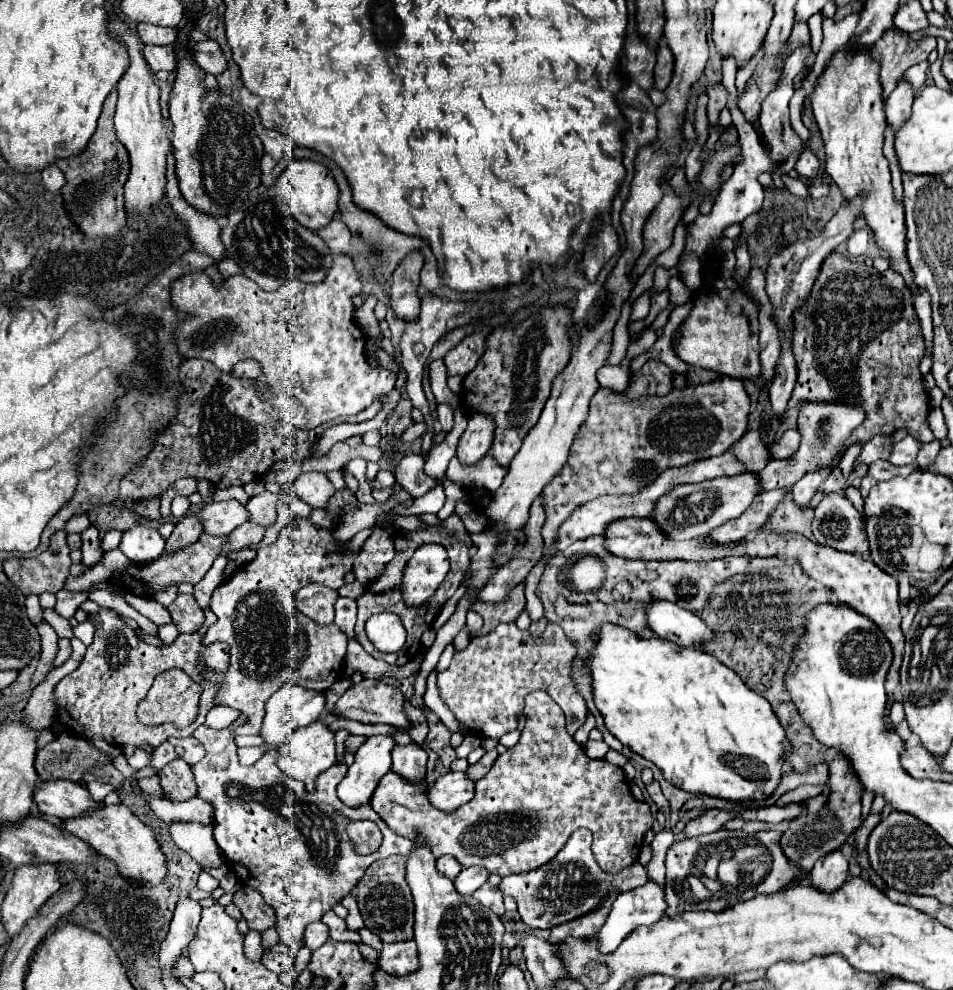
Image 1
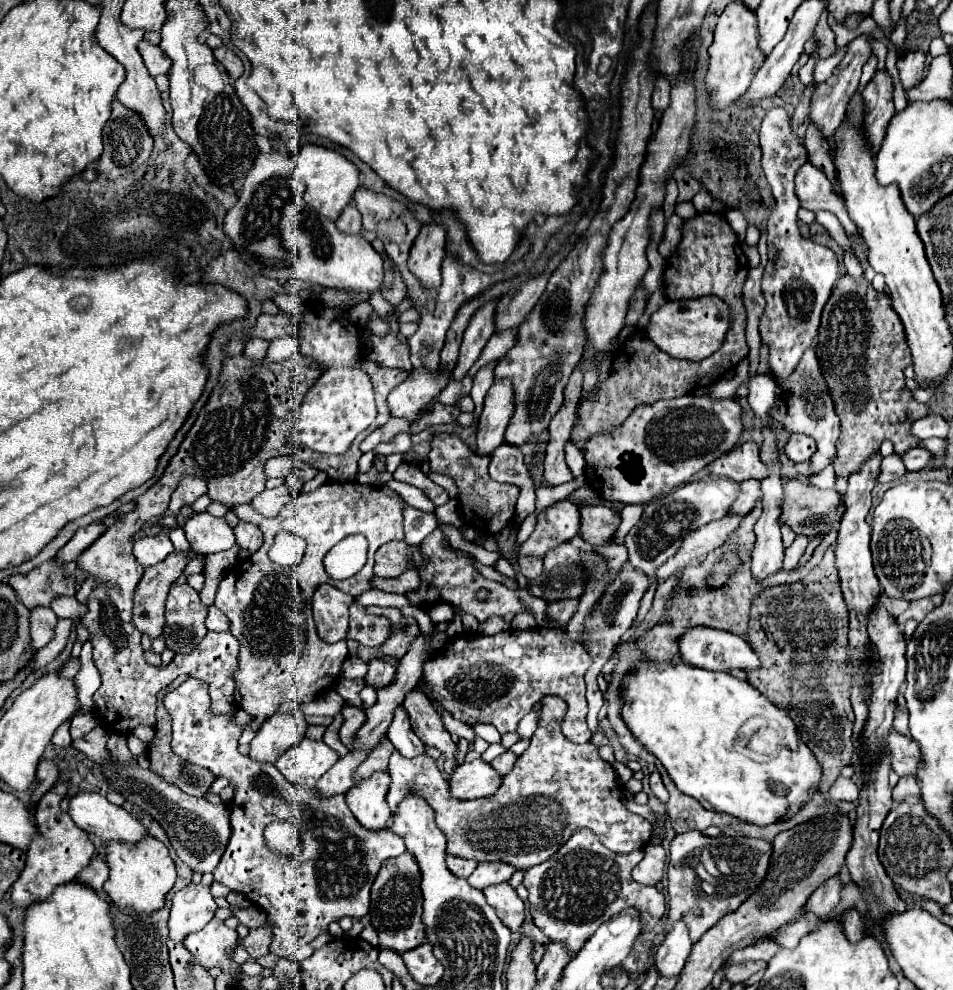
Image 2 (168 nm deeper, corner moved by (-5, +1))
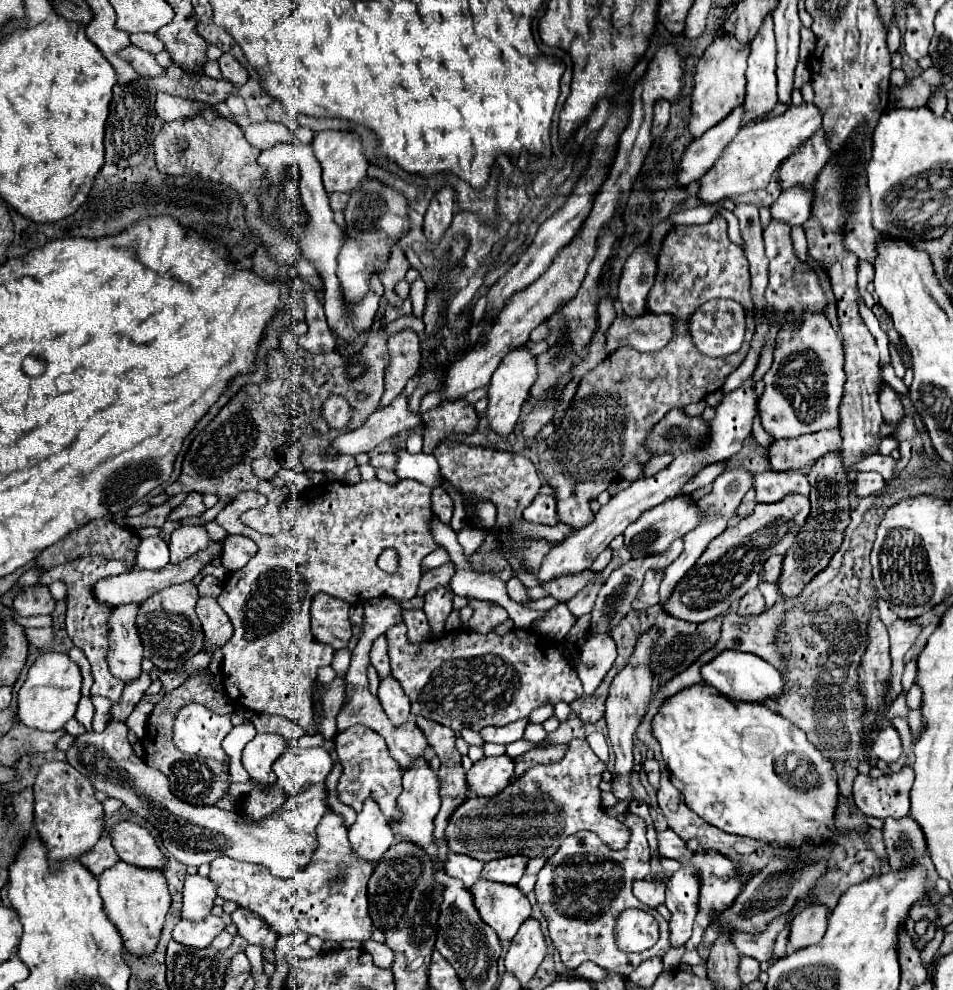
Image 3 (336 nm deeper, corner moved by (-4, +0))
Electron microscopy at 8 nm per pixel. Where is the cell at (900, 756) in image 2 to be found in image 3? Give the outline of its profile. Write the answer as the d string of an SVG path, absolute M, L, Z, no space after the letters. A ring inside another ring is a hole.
M885 723L883 729L877 733L873 745L871 745L871 755L875 759L883 759L887 763L893 763L899 759L903 747L901 747L901 739L899 739L899 733L895 731L893 725Z

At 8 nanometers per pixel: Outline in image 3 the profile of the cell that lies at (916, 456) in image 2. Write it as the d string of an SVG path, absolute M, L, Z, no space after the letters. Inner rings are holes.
M873 453L873 455L867 455L863 457L859 463L855 463L853 467L843 467L845 473L867 473L867 471L875 471L879 473L883 479L891 479L893 477L893 465L895 465L895 459L893 457L883 457L879 453Z

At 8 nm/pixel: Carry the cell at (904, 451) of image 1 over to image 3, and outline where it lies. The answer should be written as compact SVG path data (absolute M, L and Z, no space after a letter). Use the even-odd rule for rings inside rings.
M859 473L855 479L853 479L853 485L851 485L851 493L855 497L869 497L873 493L877 493L881 487L883 487L885 479L879 475L879 473Z

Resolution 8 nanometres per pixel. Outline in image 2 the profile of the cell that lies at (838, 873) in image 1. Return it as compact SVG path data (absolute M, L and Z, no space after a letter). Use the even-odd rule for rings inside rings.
M834 876L834 880L826 880L810 898L808 904L804 906L806 910L812 910L818 918L828 918L834 908L840 902L840 890L842 890L844 882L840 880L840 876Z

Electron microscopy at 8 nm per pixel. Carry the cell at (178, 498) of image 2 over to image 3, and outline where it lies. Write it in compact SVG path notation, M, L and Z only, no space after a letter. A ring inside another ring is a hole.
M189 493L187 499L177 509L171 511L169 519L171 521L181 521L185 517L201 517L205 513L205 509L207 507L203 505L203 495L201 493Z

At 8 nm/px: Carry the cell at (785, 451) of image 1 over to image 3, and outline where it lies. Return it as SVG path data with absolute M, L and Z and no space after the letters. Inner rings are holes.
M827 429L797 439L775 441L769 449L769 461L775 471L805 469L827 453L841 453L839 429Z

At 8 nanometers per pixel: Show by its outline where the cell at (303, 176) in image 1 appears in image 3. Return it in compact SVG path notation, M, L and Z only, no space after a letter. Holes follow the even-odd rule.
M321 131L315 135L311 147L313 147L315 159L321 163L323 185L325 185L327 193L331 193L331 191L349 193L359 185L363 175L367 175L369 161L363 153L363 143L357 133L353 133L353 131Z

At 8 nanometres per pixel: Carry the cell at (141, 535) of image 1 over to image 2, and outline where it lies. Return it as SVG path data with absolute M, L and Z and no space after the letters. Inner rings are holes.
M160 532L156 536L144 536L134 540L134 548L132 554L134 558L142 564L142 566L154 566L158 562L164 560L164 556L168 556L172 552L172 542L168 538L168 534Z

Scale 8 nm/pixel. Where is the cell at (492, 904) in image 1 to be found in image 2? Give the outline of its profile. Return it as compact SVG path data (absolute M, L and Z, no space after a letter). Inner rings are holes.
M496 884L496 886L484 888L484 896L488 904L496 910L498 918L512 932L516 932L524 922L524 902L518 898L516 890L510 888L508 884Z

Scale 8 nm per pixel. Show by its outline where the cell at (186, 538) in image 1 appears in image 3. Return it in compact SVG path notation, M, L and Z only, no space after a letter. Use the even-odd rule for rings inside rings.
M121 605L111 611L109 617L109 653L107 665L113 677L119 677L123 683L135 681L141 675L143 645L135 627L135 613L139 605Z

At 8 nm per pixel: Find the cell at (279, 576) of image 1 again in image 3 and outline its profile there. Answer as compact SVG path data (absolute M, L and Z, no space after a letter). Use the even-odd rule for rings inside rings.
M379 479L359 481L357 485L333 483L333 485L315 485L299 497L287 499L279 511L283 525L289 525L277 537L261 535L245 527L239 517L241 513L267 505L267 497L257 491L239 493L217 517L215 521L227 531L227 535L245 535L253 539L259 547L255 559L251 559L241 571L235 571L227 577L223 593L217 597L221 609L229 615L233 623L233 637L223 645L223 689L229 697L255 713L273 713L283 715L303 729L305 735L315 735L317 725L313 721L313 703L311 703L311 685L317 679L317 669L333 661L331 645L315 641L309 629L309 607L317 593L343 595L347 603L363 603L375 597L395 597L395 599L413 599L419 585L419 567L423 557L441 545L435 543L431 535L431 489L411 481L399 479L389 485ZM385 549L395 549L399 557L399 567L395 573L385 573L377 567L377 557Z

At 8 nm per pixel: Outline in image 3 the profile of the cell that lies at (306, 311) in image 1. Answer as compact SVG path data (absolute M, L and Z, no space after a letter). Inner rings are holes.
M329 397L323 405L323 417L333 429L341 429L351 419L351 407L343 397Z

